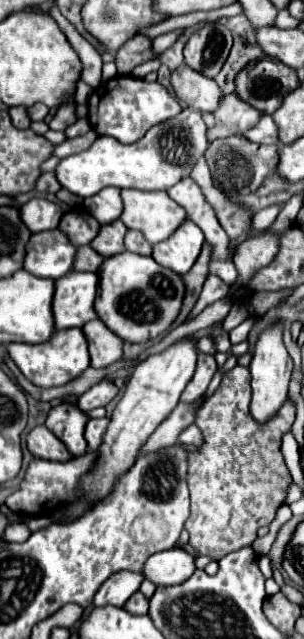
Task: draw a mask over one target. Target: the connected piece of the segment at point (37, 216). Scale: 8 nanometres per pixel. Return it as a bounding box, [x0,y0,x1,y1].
[19,198,63,234]

